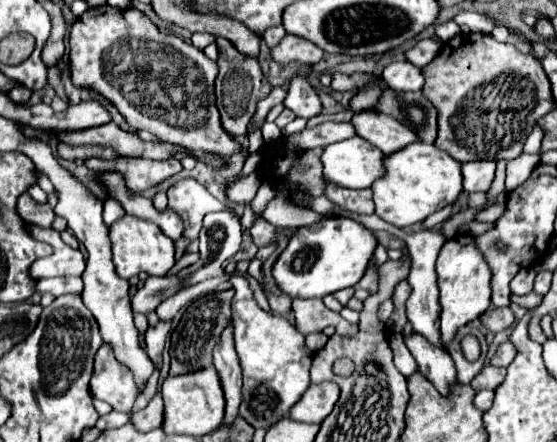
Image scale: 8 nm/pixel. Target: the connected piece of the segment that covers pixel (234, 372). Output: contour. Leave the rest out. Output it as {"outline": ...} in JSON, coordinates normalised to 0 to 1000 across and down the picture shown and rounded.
{"outline":[[[409,738],[395,774],[384,787],[384,833],[391,837],[402,900],[406,900],[406,937],[402,937],[402,964],[417,964],[417,955],[427,941],[431,919],[431,882],[434,882],[434,833],[420,792],[420,765],[417,765],[417,738]]]}

